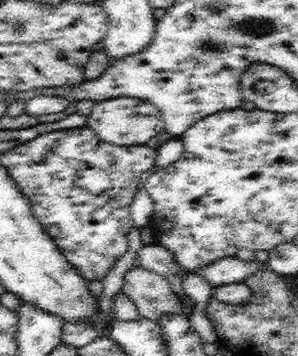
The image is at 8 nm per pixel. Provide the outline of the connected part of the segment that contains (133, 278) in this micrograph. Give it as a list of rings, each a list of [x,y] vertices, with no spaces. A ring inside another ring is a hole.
[[[140,265],[127,275],[125,289],[137,303],[143,318],[160,320],[165,314],[181,314],[184,302],[173,289],[171,281]]]

